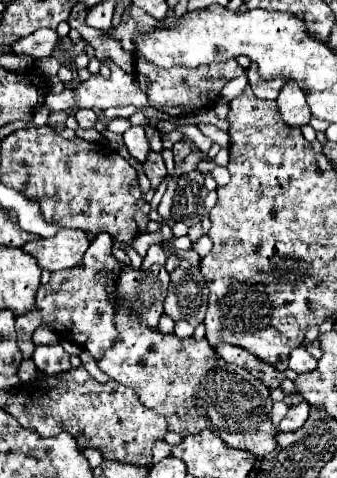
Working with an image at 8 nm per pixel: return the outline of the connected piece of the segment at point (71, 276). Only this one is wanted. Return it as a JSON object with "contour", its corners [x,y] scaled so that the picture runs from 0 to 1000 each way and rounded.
{"contour":[[[291,490],[267,519],[255,523],[243,548],[214,565],[154,569],[148,590],[125,594],[107,615],[107,644],[71,661],[47,665],[53,695],[53,728],[65,745],[83,753],[101,736],[95,699],[119,678],[136,678],[166,690],[184,711],[202,711],[243,732],[261,732],[285,753],[309,741],[309,728],[326,728],[350,711],[332,636],[320,615],[309,615],[309,598],[344,590],[344,569],[356,565],[356,548],[332,536],[332,498],[326,490]]]}

